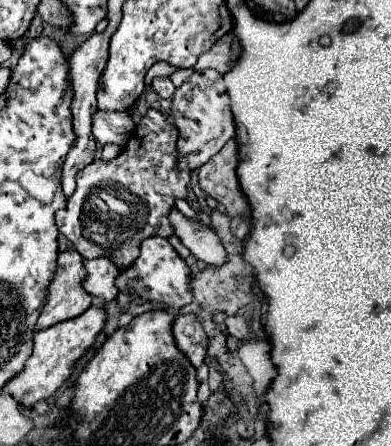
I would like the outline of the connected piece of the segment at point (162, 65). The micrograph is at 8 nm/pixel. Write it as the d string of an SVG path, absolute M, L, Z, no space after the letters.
M160 61L160 63L156 63L156 65L148 71L148 75L146 75L146 83L150 83L154 77L160 77L160 75L170 77L170 75L176 73L176 71L178 71L178 67L170 65L170 63L166 63L166 61Z

